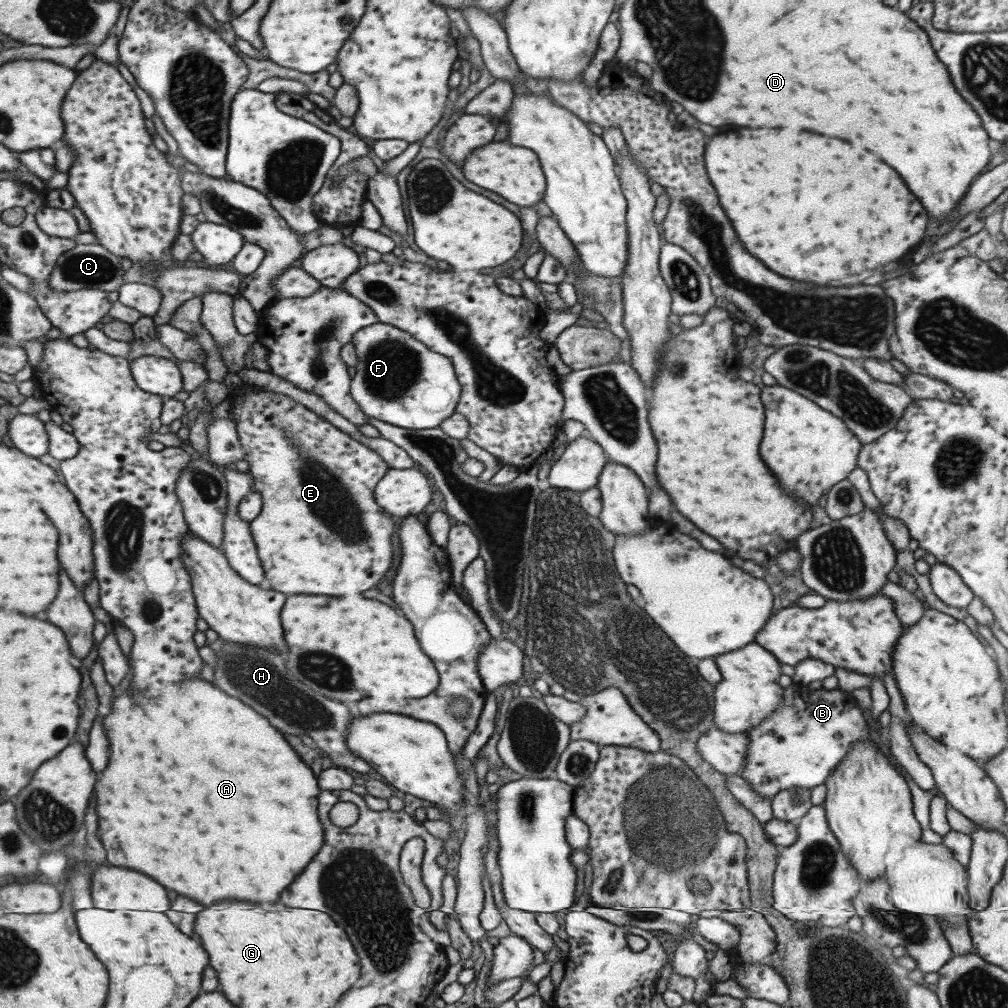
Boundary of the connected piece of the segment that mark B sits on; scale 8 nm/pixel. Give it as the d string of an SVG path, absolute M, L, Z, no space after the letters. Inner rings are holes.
M791 684L783 688L781 706L775 708L775 712L771 712L757 726L749 728L749 732L745 732L745 735L749 739L749 744L747 744L747 754L745 754L741 774L737 774L737 776L745 779L757 795L769 797L769 800L783 789L791 787L811 789L824 784L827 776L845 758L845 754L849 752L849 748L855 742L874 739L867 731L861 708L856 705L851 692L842 691L839 688L827 690L822 687L811 690L800 684Z

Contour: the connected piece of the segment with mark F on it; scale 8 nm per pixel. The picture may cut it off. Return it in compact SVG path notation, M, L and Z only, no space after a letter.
M379 321L356 330L350 343L357 356L355 374L350 379L350 396L367 417L406 430L428 430L438 428L445 418L455 413L461 388L445 356L433 352L409 333Z

